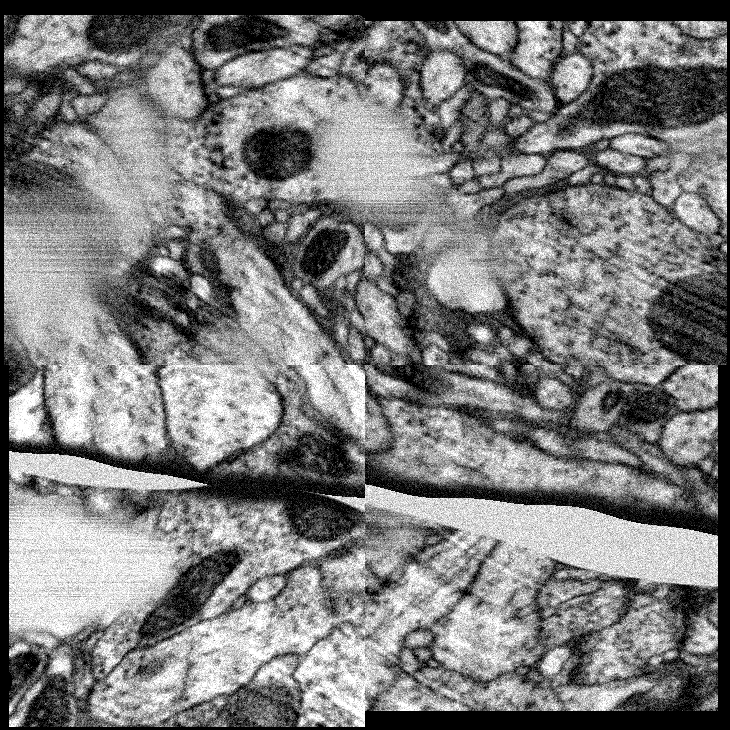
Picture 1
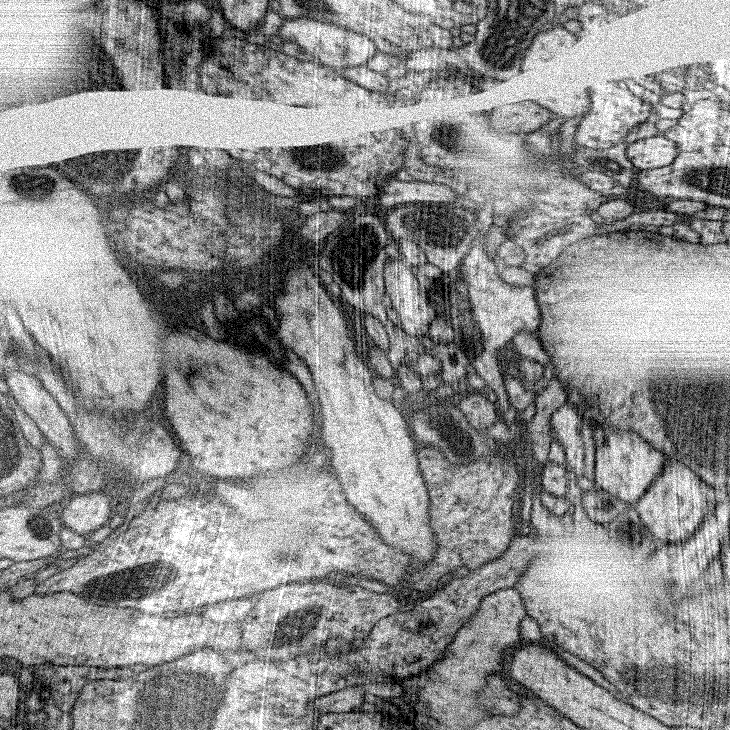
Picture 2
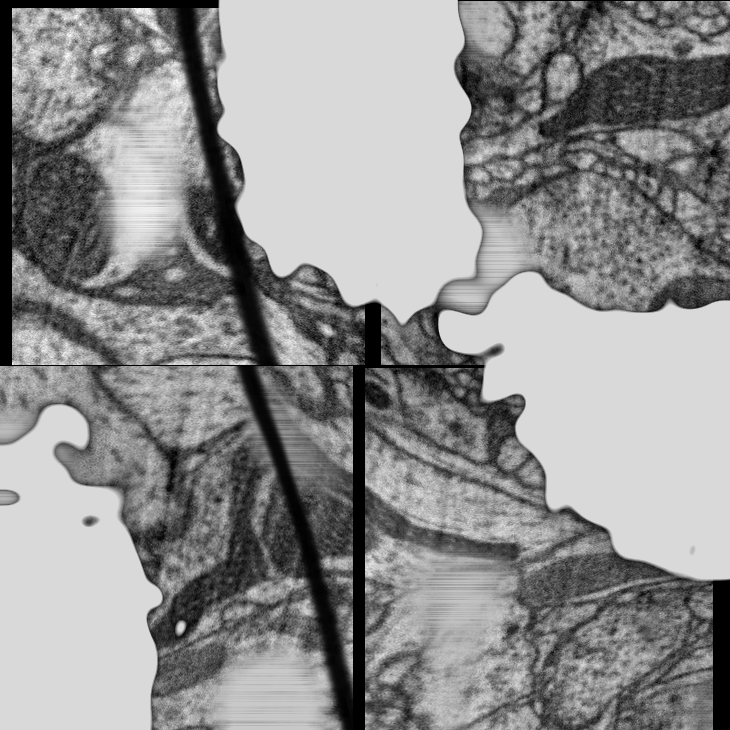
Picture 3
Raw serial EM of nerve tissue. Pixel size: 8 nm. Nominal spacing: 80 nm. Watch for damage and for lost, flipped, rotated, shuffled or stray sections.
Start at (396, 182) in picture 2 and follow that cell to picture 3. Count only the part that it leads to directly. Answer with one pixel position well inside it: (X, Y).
(629, 72)

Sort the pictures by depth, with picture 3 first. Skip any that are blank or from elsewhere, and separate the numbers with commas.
3, 1, 2

